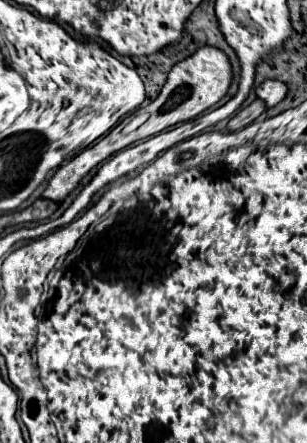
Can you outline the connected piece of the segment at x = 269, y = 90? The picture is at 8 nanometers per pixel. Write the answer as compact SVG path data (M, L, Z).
M265 80L261 86L257 86L255 94L257 94L259 100L265 102L267 108L271 108L271 106L279 104L285 98L287 86L283 82L279 82L279 80Z

